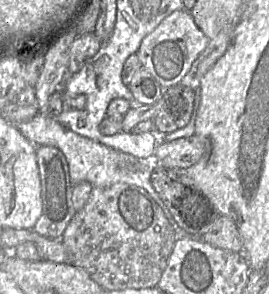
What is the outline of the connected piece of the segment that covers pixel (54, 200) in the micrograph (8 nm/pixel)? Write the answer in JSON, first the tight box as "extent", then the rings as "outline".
{"extent":[33,146,76,240],"outline":[[[37,146],[36,158],[41,183],[42,214],[33,231],[37,234],[59,240],[76,211],[72,204],[72,188],[69,167],[64,154],[52,146]]]}

